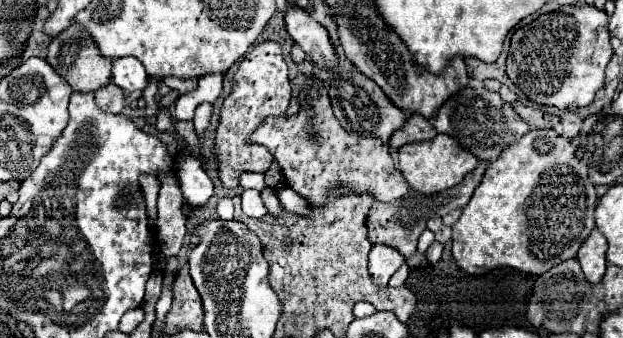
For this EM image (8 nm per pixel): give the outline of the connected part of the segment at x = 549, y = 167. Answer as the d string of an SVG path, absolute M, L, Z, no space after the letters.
M549 128L529 130L487 166L481 184L475 188L469 204L463 208L461 218L453 224L453 258L467 274L473 276L503 266L539 276L577 256L579 246L595 228L595 206L597 192L589 182L587 166L577 158L575 144Z

